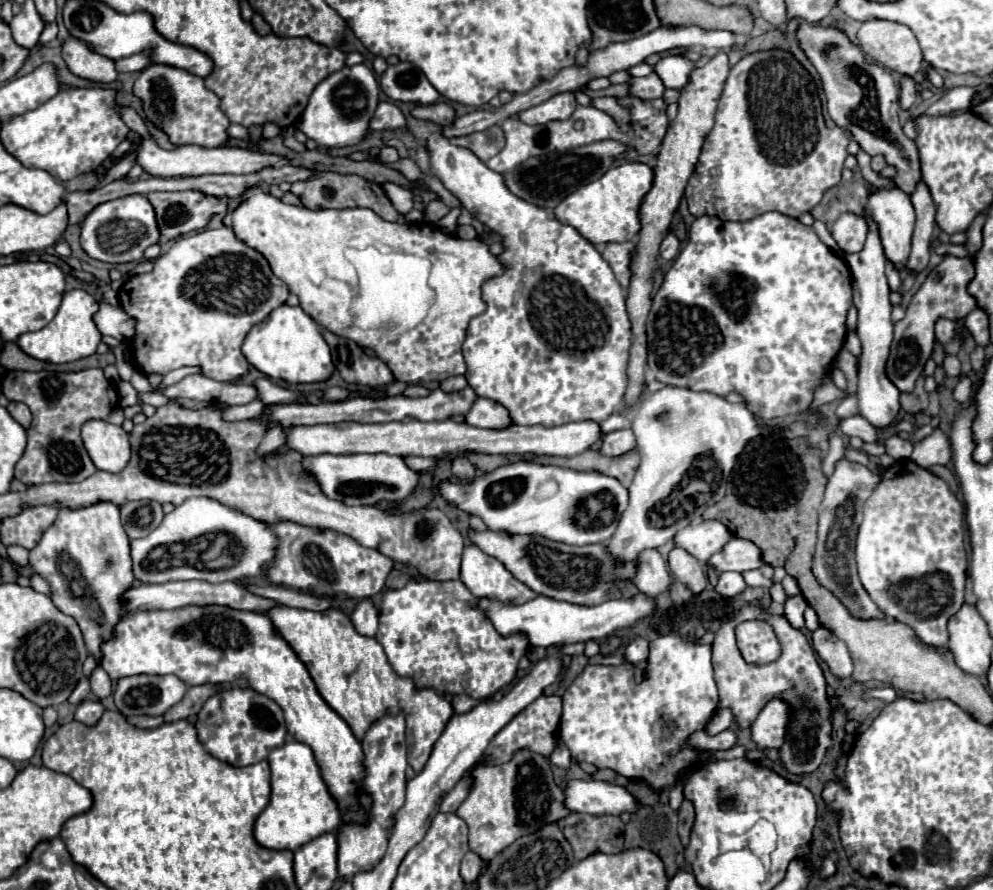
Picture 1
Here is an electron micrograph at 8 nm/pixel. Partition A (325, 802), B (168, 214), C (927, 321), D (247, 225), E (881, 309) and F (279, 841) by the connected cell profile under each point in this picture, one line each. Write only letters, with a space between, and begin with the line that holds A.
A F
B
C
D
E

